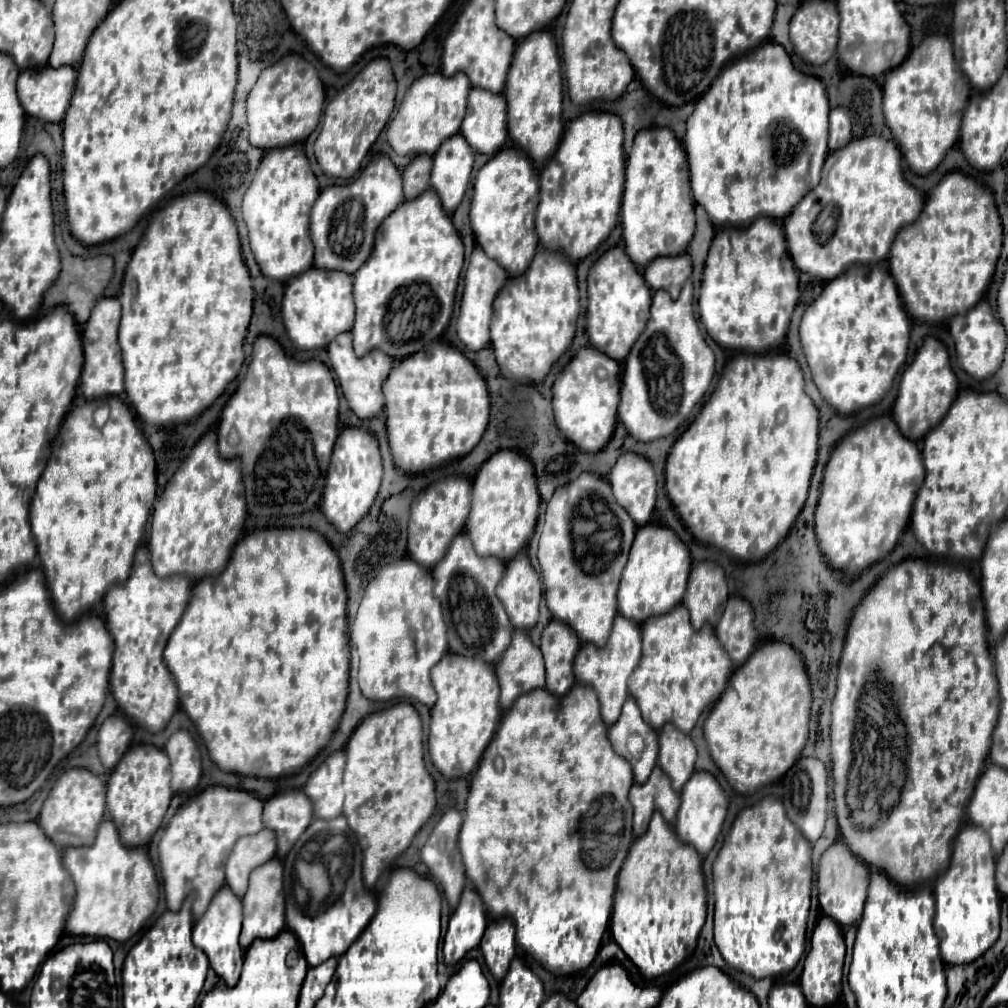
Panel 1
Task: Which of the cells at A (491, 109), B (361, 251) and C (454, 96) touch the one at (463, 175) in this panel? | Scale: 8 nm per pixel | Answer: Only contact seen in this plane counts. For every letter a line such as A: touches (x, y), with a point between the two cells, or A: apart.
A: touches (466, 142)
B: apart
C: touches (444, 143)

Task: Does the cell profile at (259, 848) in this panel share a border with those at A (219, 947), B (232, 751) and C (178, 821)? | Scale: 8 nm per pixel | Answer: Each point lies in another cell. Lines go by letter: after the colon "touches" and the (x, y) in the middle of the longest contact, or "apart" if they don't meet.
A: touches (233, 893)
B: apart
C: touches (237, 839)

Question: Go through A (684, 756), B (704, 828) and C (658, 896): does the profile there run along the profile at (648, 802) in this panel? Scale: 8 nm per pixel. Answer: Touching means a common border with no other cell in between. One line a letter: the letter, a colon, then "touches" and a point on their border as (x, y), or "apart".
A: touches (668, 779)
B: touches (677, 809)
C: touches (651, 819)

